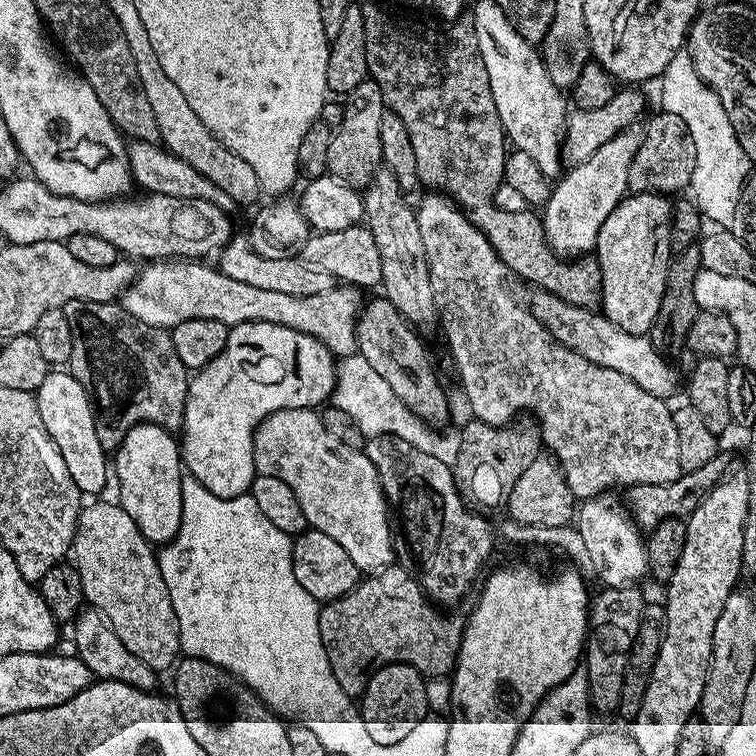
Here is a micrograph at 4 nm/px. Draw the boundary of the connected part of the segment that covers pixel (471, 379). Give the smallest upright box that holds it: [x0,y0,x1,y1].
[415,194,681,501]

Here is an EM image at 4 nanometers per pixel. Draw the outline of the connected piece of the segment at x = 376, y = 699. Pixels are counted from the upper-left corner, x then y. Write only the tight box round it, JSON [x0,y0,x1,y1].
[362,664,428,746]

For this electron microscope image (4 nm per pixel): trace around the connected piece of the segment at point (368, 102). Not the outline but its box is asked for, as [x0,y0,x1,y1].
[326,78,386,190]

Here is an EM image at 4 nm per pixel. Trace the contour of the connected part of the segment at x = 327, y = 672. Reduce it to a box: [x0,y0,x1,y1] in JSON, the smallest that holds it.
[158,475,357,720]

